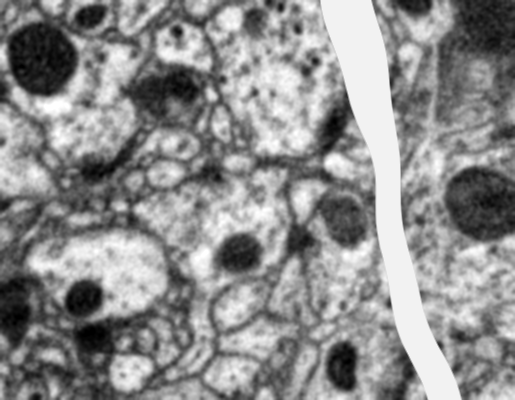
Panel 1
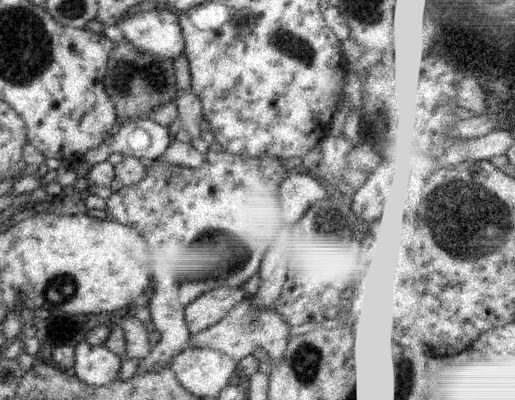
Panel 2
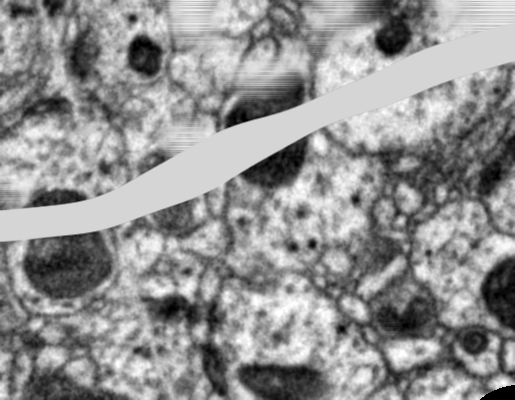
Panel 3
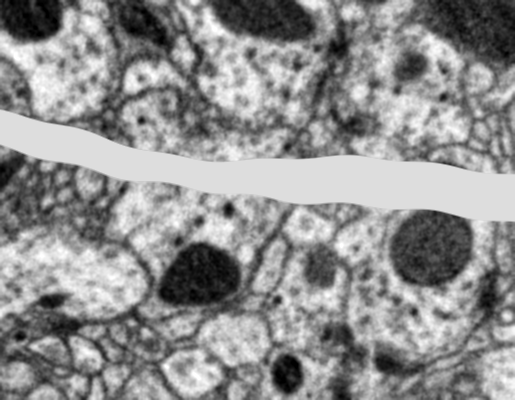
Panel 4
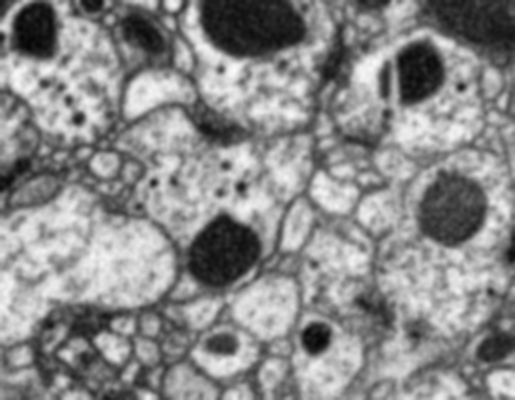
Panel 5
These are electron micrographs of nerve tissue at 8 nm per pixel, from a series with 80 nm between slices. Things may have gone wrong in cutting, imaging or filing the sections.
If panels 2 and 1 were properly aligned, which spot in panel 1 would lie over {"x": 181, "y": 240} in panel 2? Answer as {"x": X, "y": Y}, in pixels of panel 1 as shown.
{"x": 206, "y": 242}

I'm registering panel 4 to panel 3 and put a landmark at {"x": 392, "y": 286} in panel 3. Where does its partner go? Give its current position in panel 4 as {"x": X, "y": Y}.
{"x": 143, "y": 73}

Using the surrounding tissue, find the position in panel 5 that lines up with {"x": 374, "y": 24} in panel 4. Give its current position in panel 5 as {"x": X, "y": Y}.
{"x": 375, "y": 31}

